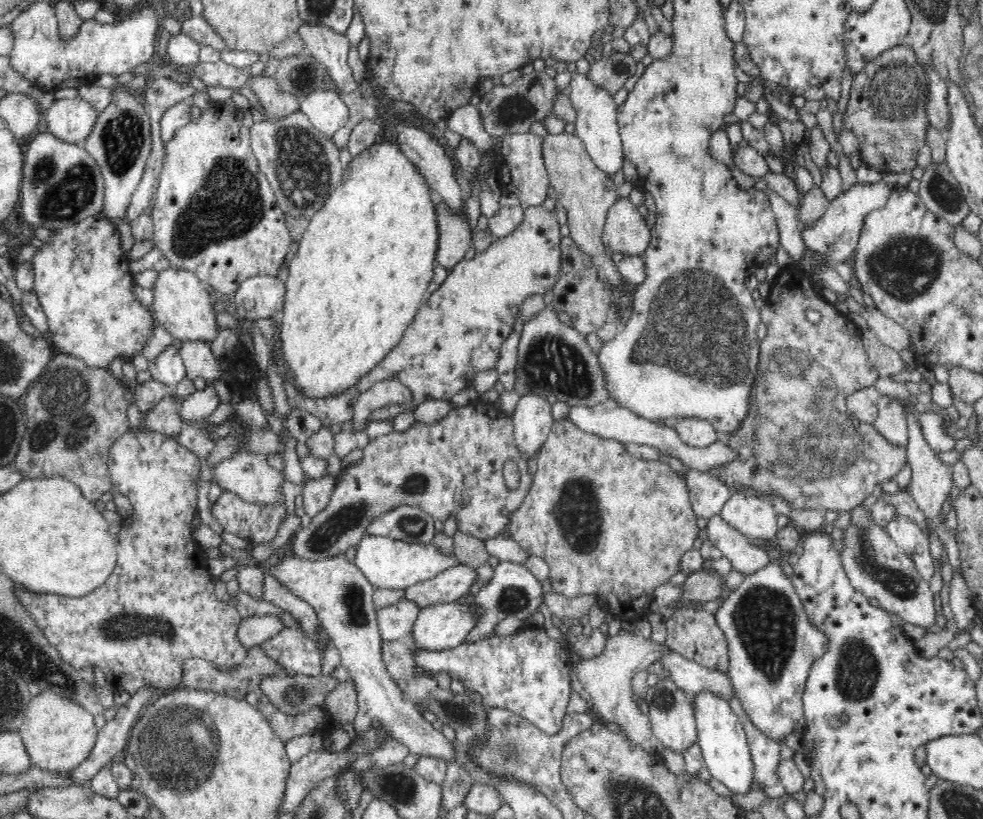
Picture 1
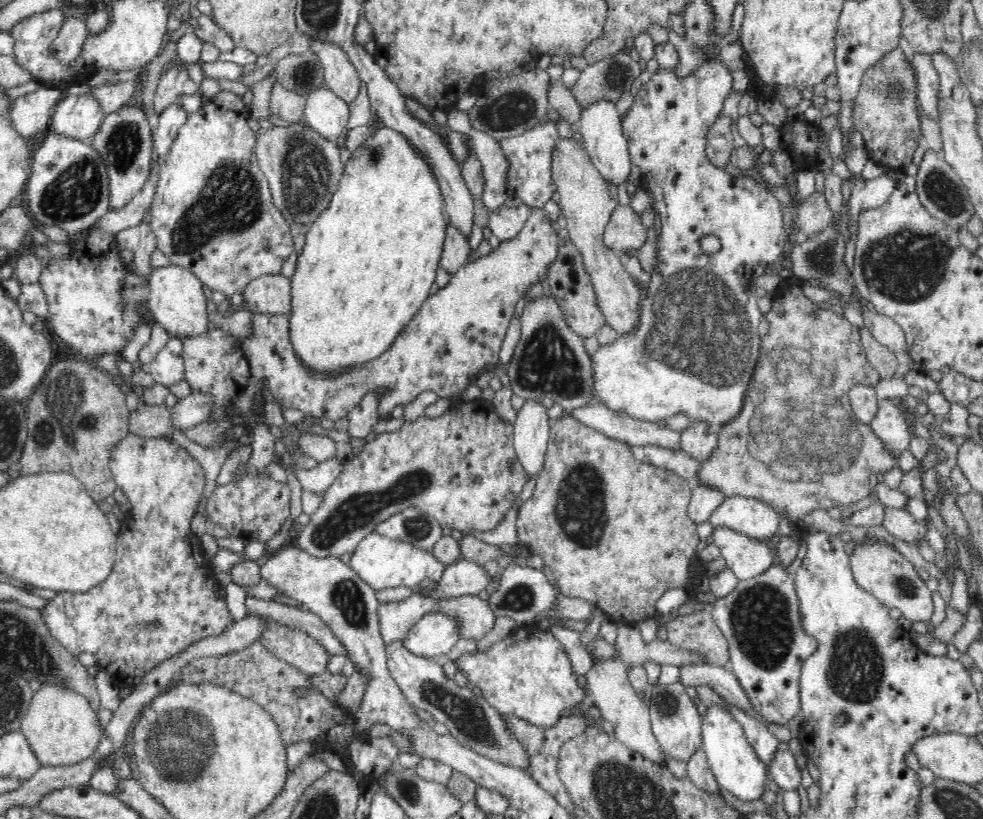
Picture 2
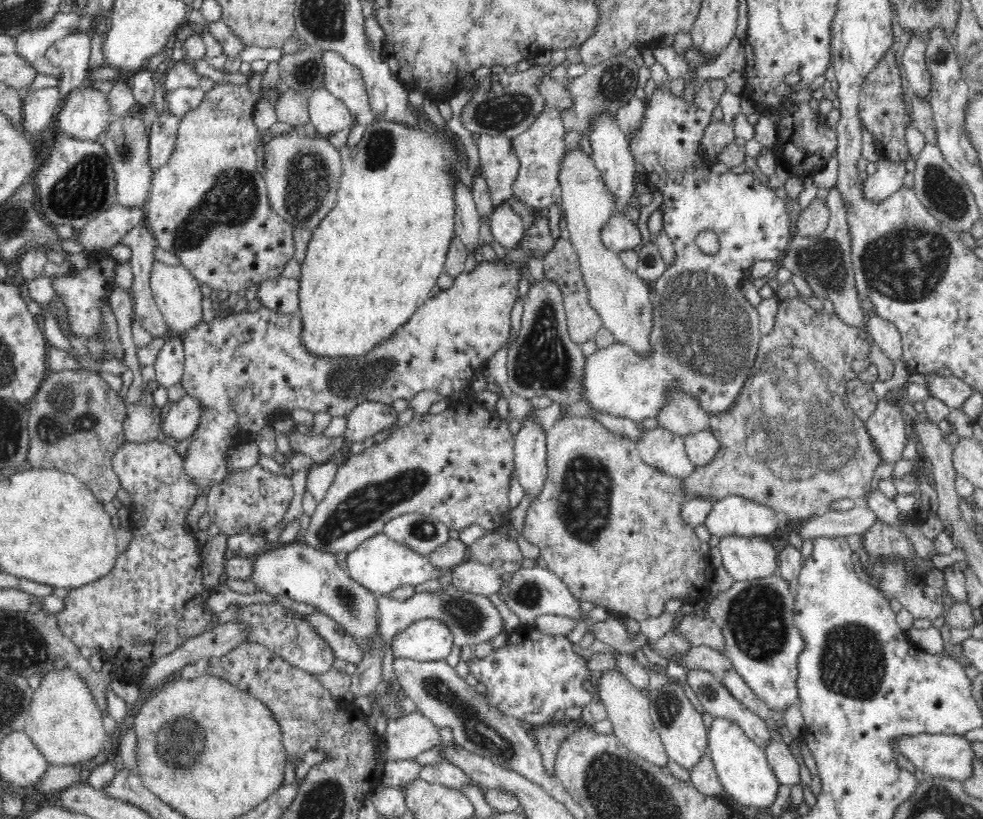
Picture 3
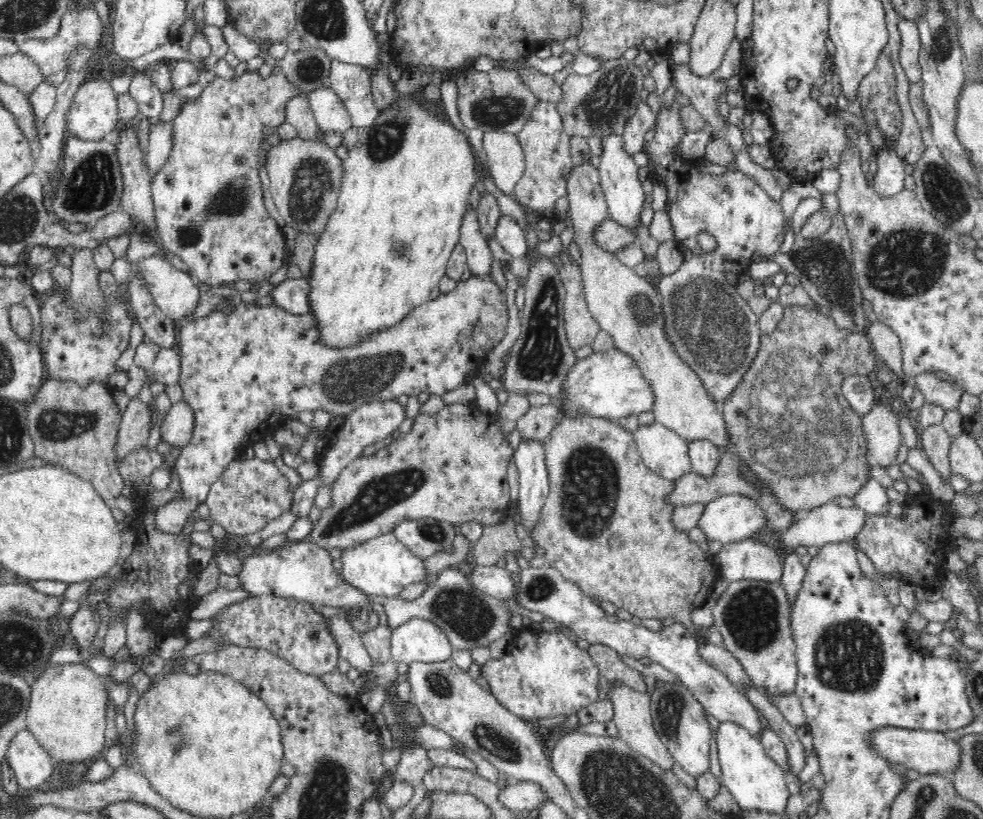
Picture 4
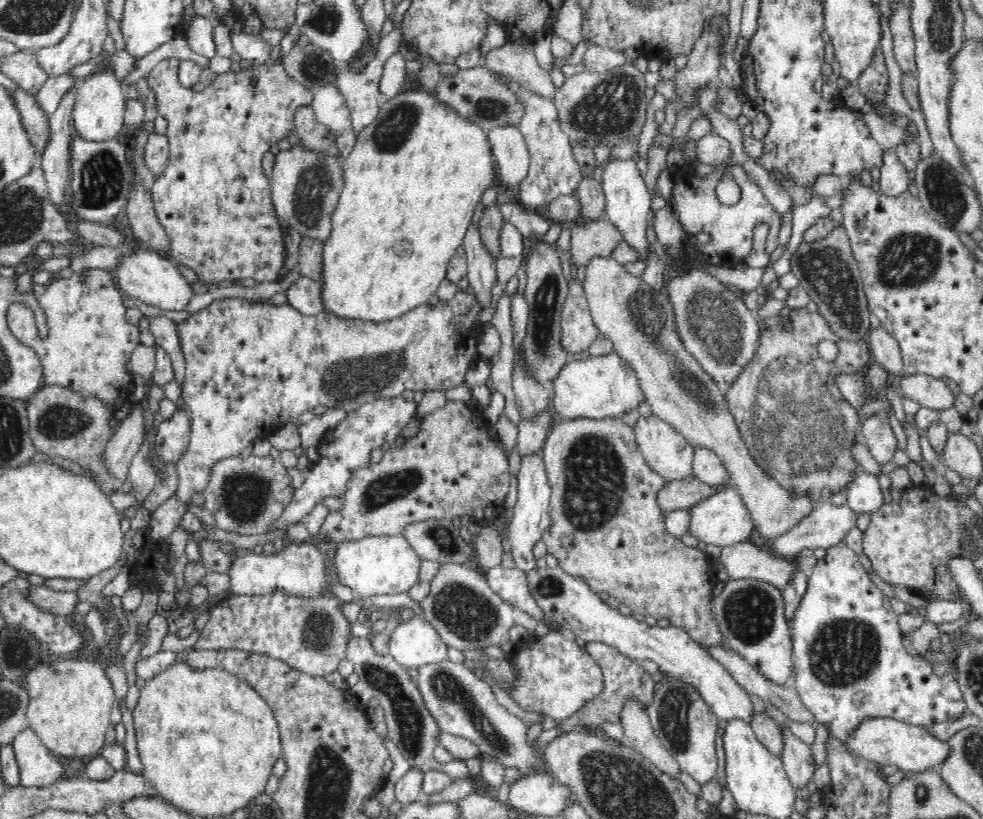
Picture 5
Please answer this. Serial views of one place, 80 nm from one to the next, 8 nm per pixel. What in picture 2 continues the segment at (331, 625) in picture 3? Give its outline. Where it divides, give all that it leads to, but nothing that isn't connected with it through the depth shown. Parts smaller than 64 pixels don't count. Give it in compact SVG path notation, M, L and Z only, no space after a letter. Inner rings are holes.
M248 594L246 596L246 611L248 611L248 616L252 614L264 618L268 617L289 628L310 634L312 638L326 648L330 655L347 656L346 648L330 630L330 626L320 616L307 608L296 609L273 600L259 599Z

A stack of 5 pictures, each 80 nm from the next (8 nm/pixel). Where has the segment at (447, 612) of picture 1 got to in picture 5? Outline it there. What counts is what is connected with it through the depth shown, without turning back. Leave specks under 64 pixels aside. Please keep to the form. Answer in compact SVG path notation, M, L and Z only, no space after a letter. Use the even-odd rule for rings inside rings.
M415 615L393 629L386 652L405 669L448 660L448 646L424 616Z

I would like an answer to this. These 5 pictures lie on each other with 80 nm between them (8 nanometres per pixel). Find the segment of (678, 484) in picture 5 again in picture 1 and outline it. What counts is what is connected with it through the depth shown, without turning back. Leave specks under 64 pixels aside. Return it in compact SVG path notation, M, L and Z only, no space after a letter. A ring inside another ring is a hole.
M793 260L793 263L786 264L786 267L779 269L779 272L774 276L770 283L770 295L766 296L765 305L759 311L762 325L767 328L767 336L759 343L759 363L754 384L755 399L750 399L750 408L746 413L745 419L741 422L741 427L738 427L736 434L722 437L725 443L730 448L737 449L737 459L732 463L726 463L725 466L710 470L716 475L733 493L747 493L746 490L755 492L777 494L782 496L793 508L810 508L820 511L834 510L838 513L852 509L854 506L861 504L874 488L882 488L885 481L890 480L898 474L902 466L907 462L906 447L892 445L886 438L882 437L875 426L870 423L862 422L857 416L850 413L846 407L847 396L850 396L854 391L866 387L872 387L878 380L878 369L870 362L868 355L865 353L863 342L861 341L862 328L851 321L847 315L843 315L836 311L835 306L826 302L822 298L822 289L814 280L799 267L799 263ZM808 308L817 310L821 314L821 320L814 324L806 319L806 310ZM780 366L784 366L784 372L780 373ZM790 368L790 374L788 374ZM774 372L774 376L772 376Z

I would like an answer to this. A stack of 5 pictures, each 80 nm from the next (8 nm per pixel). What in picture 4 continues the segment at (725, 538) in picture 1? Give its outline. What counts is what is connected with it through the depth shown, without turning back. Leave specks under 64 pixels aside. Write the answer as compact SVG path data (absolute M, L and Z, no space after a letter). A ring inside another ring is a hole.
M746 538L728 542L720 549L717 560L717 567L723 575L714 582L715 588L711 595L714 600L734 581L754 579L781 582L784 570L782 560L767 540Z

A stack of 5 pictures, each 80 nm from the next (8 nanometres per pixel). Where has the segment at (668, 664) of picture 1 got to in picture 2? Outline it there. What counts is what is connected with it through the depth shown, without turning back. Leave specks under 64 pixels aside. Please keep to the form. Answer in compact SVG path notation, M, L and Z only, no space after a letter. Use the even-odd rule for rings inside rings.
M687 665L680 667L680 683L684 686L710 685L716 695L724 698L729 704L734 704L742 709L750 711L752 705L748 703L739 681L731 673L729 666L718 667L716 665Z

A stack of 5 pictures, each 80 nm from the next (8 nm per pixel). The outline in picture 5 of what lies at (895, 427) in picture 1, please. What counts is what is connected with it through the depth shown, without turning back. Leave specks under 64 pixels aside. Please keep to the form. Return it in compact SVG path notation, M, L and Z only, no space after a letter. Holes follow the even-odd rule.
M885 413L864 417L862 424L863 442L878 464L886 464L893 459L897 440Z

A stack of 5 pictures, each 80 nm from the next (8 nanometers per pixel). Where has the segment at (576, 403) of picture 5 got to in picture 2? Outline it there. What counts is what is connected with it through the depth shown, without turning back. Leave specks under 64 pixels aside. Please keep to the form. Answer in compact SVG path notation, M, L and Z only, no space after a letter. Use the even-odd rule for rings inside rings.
M712 60L710 64L700 66L692 76L680 80L676 78L668 69L659 66L658 72L652 74L650 84L641 86L636 96L636 100L631 100L631 106L626 111L621 112L620 121L622 121L622 132L626 137L629 146L629 154L632 165L640 167L642 170L641 178L644 178L644 186L650 190L654 198L654 207L656 213L660 214L660 224L662 224L662 238L658 240L658 264L654 266L649 280L644 284L644 298L640 300L640 309L637 317L637 323L633 331L628 331L618 335L616 340L608 345L598 346L593 354L593 389L596 402L602 402L609 405L618 412L629 413L636 420L646 420L656 423L658 420L669 418L670 415L684 414L698 421L724 426L729 424L740 414L743 404L748 399L747 388L750 388L751 378L754 376L754 369L757 364L757 358L761 347L761 337L757 334L758 324L762 318L757 307L758 298L748 289L749 280L754 272L754 266L758 262L765 262L770 265L783 257L784 246L786 246L787 236L784 228L784 212L782 204L763 186L750 176L724 176L716 166L712 166L708 158L704 156L704 142L707 142L707 130L714 124L714 121L720 116L724 101L728 94L732 92L732 76L730 70L720 64L720 60ZM714 235L720 239L721 249L718 252L707 254L700 249L700 241L703 237Z

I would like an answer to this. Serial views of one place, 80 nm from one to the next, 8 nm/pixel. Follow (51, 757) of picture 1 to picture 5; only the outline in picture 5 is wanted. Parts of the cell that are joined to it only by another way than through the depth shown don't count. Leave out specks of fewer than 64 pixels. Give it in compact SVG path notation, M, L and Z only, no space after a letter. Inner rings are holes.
M52 659L30 670L22 681L29 695L29 728L54 756L90 758L100 755L106 745L106 728L115 704L112 683L99 662L78 659Z

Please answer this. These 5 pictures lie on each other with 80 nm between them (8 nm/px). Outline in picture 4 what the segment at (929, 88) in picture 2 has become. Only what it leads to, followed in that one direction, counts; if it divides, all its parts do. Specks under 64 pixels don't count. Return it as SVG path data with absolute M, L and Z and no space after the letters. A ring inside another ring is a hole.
M900 18L897 23L900 32L900 50L898 60L908 77L908 81L921 84L921 66L919 52L921 47L920 35L916 23L910 19Z

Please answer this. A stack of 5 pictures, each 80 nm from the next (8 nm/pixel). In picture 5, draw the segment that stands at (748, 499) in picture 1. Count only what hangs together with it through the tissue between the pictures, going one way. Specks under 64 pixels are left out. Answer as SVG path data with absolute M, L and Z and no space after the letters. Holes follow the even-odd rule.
M726 487L725 490L710 495L708 499L692 505L689 507L689 515L690 534L700 542L722 546L722 548L744 542L755 528L747 506L735 487Z

